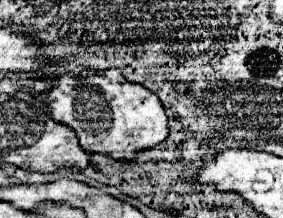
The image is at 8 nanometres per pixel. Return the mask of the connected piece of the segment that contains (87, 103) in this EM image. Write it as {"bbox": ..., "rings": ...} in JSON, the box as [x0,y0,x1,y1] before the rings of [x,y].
{"bbox":[47,67,167,161],"rings":[[[77,67],[73,73],[59,77],[57,85],[47,93],[51,117],[73,127],[87,153],[105,153],[115,161],[133,161],[135,153],[153,149],[167,139],[167,115],[155,93],[125,81],[119,69],[103,73]]]}

